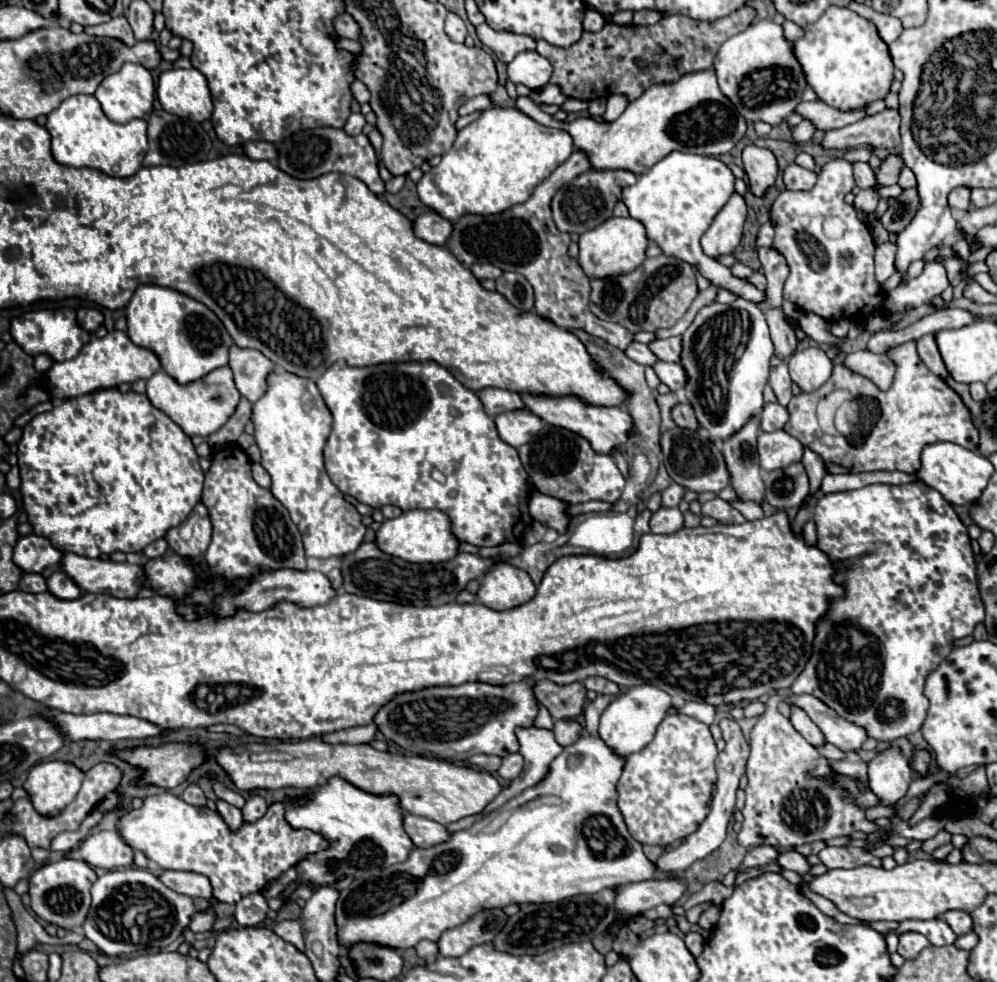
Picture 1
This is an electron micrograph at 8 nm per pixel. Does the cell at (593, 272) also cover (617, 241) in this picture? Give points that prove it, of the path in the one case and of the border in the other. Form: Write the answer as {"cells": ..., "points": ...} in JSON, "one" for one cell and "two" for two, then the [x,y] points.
{"cells":"one","points":[[595,272]]}

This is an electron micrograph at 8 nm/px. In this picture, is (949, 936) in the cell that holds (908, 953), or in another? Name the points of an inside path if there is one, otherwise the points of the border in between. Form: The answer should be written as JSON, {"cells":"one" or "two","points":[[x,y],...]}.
{"cells":"two","points":[[899,936],[904,935],[905,933],[915,932],[916,934],[924,935],[930,941],[930,946]]}

